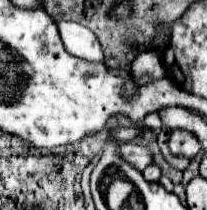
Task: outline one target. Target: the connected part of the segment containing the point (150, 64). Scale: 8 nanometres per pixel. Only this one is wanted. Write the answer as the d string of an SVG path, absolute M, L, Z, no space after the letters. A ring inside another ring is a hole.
M143 52L143 54L139 54L131 62L131 76L133 78L139 78L139 76L163 78L165 76L165 68L163 68L159 52Z

